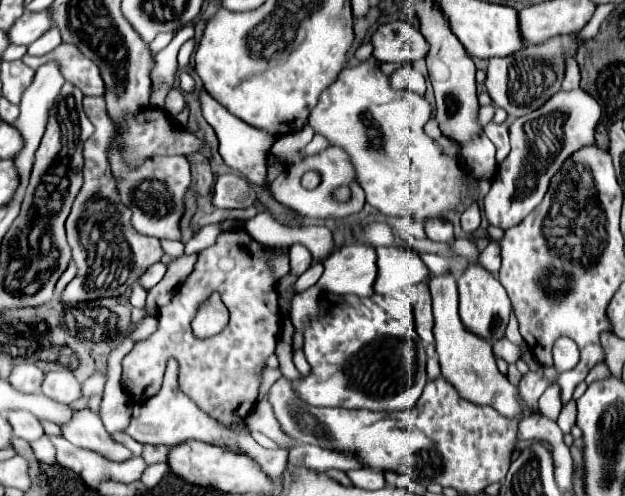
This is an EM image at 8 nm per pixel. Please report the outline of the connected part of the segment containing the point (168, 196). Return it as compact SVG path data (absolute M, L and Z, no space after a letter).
M111 149L109 161L113 173L119 181L121 201L133 211L133 227L143 235L153 235L157 239L181 241L181 217L185 213L185 195L191 185L189 161L185 157L153 157L137 169L129 169L119 151Z

